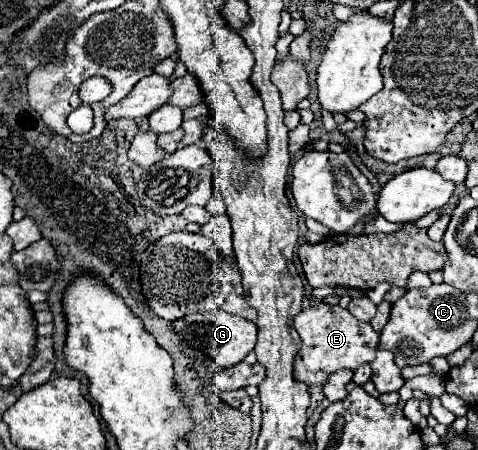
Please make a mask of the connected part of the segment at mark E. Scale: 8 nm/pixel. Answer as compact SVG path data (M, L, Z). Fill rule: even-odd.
M316 304L304 308L296 314L292 322L294 330L300 334L302 346L294 358L294 378L308 386L322 386L326 378L338 370L356 370L368 364L378 350L378 334L368 322L356 320L346 308Z

